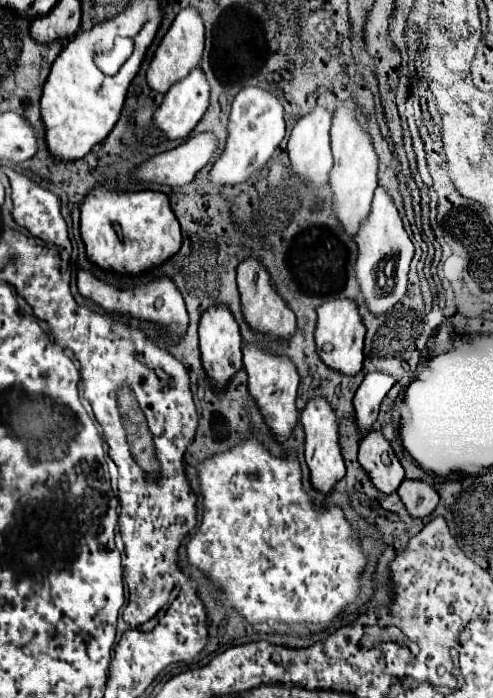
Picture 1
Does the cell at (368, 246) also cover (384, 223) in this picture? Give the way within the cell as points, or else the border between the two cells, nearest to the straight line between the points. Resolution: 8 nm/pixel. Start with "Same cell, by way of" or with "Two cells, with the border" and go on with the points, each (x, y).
Same cell, by way of (378, 234)

